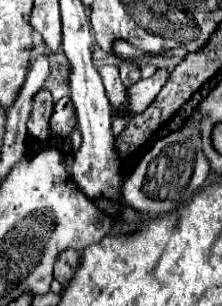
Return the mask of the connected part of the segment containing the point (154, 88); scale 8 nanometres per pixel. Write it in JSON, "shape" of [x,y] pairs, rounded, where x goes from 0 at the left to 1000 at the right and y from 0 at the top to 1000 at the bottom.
{"shape":[[[707,229],[680,255],[662,261],[626,261],[608,281],[581,288],[581,366],[590,373],[626,373],[644,366],[716,307],[716,294],[743,281],[743,268],[761,261],[761,235],[752,229]]]}

